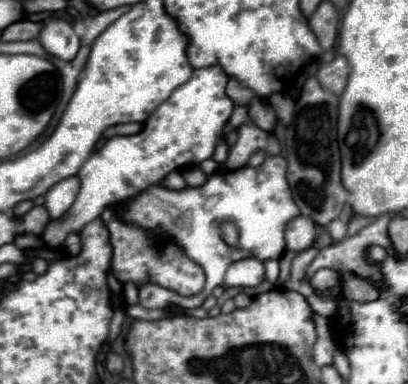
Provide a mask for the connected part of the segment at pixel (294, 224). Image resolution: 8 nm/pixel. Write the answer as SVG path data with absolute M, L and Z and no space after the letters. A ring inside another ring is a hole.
M303 214L295 216L287 224L287 230L285 230L287 250L301 252L301 250L309 248L313 244L313 240L315 240L315 234L317 234L317 228L315 228L315 222L311 222L311 218L307 218Z

